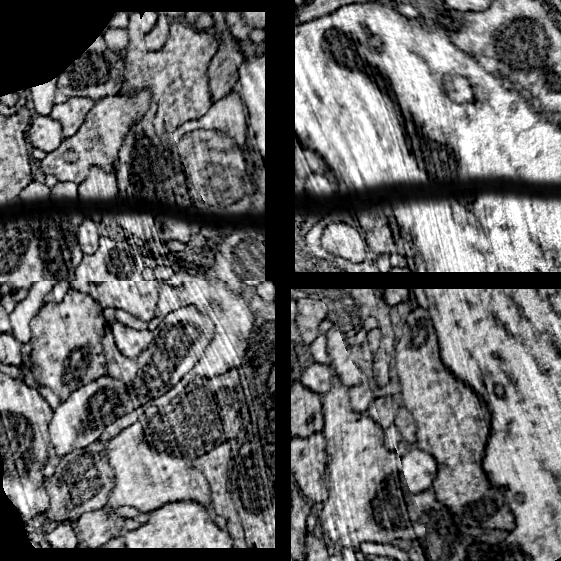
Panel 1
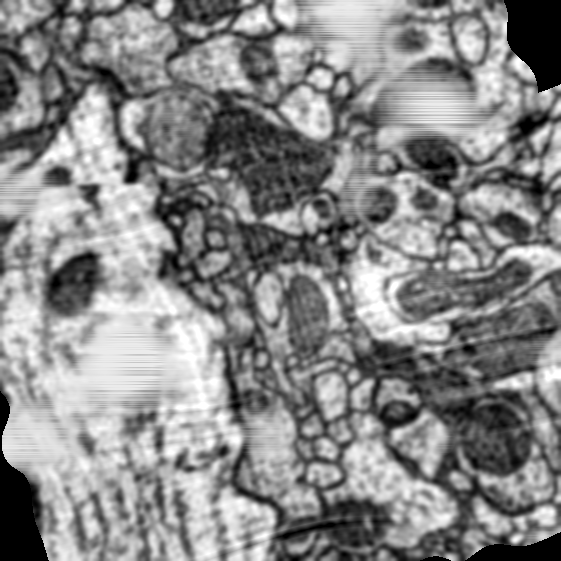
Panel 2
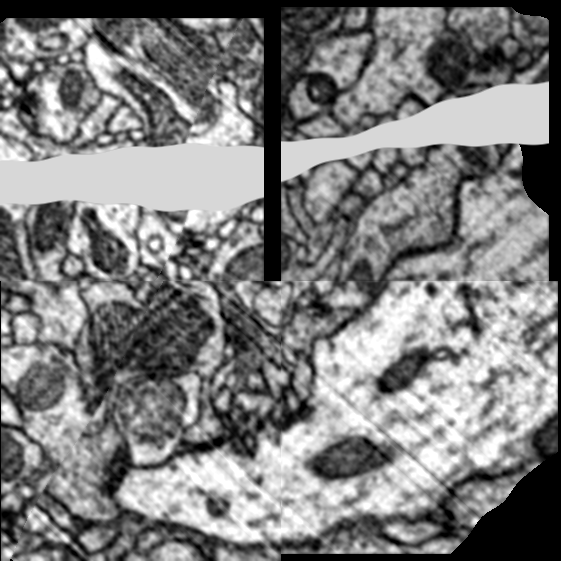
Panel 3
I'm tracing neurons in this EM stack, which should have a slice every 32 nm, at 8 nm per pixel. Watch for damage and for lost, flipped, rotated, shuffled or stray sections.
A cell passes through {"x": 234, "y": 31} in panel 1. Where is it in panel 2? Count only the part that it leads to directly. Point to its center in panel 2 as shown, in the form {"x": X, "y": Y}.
{"x": 54, "y": 88}

